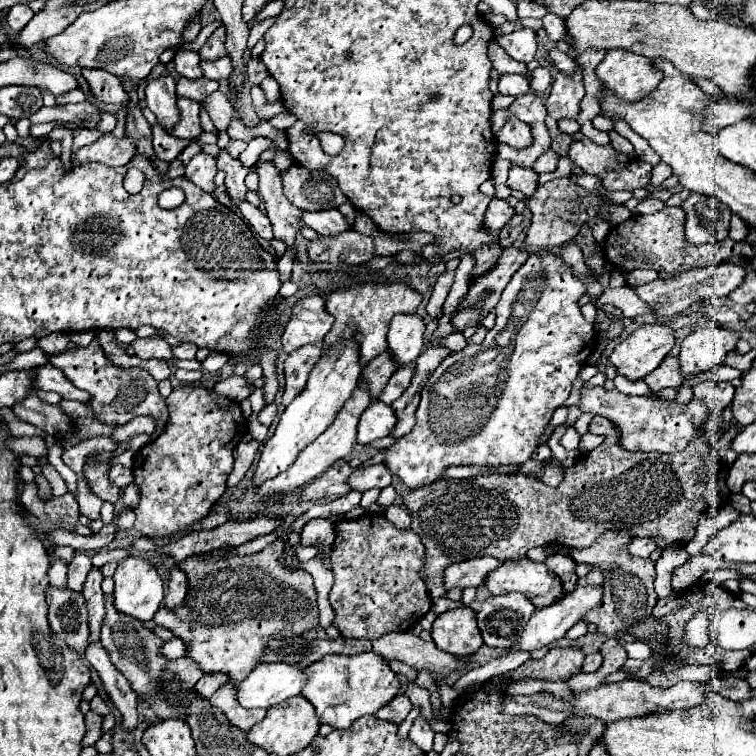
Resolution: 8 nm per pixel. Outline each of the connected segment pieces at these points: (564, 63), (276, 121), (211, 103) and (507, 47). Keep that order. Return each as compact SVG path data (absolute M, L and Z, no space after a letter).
M553 46L549 50L549 56L553 58L557 70L561 70L563 74L573 74L573 70L577 70L577 62L571 56L567 56L565 52L561 52L557 46Z
M285 110L285 112L277 114L277 116L271 120L271 124L273 124L277 130L287 130L289 126L295 124L295 118L293 118L293 114L289 114L289 112Z
M219 90L213 92L209 100L205 98L205 102L203 102L201 106L203 106L203 110L209 114L209 118L213 120L213 124L217 126L217 130L227 130L227 124L229 124L233 118L239 116L237 110L235 110L235 108L229 104L229 100L225 98L225 94L219 92Z
M519 28L507 36L497 36L497 44L505 50L505 54L517 62L531 62L537 52L535 32L531 28Z

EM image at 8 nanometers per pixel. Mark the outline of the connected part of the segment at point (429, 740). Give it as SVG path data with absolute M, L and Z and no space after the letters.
M421 718L415 720L415 724L413 724L411 732L409 732L409 740L415 742L423 752L431 752L431 748L433 748L433 736L435 736L435 732Z

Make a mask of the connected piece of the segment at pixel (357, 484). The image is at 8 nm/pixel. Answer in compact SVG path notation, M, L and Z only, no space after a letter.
M373 464L367 468L359 468L357 472L353 472L347 478L347 484L351 486L351 490L355 492L367 492L371 488L385 488L391 482L391 472L385 464Z

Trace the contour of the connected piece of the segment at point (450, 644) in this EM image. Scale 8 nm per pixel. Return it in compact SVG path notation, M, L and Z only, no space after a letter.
M467 606L439 614L433 622L431 636L439 650L453 654L455 658L471 656L483 646L483 638L475 622L475 612Z

